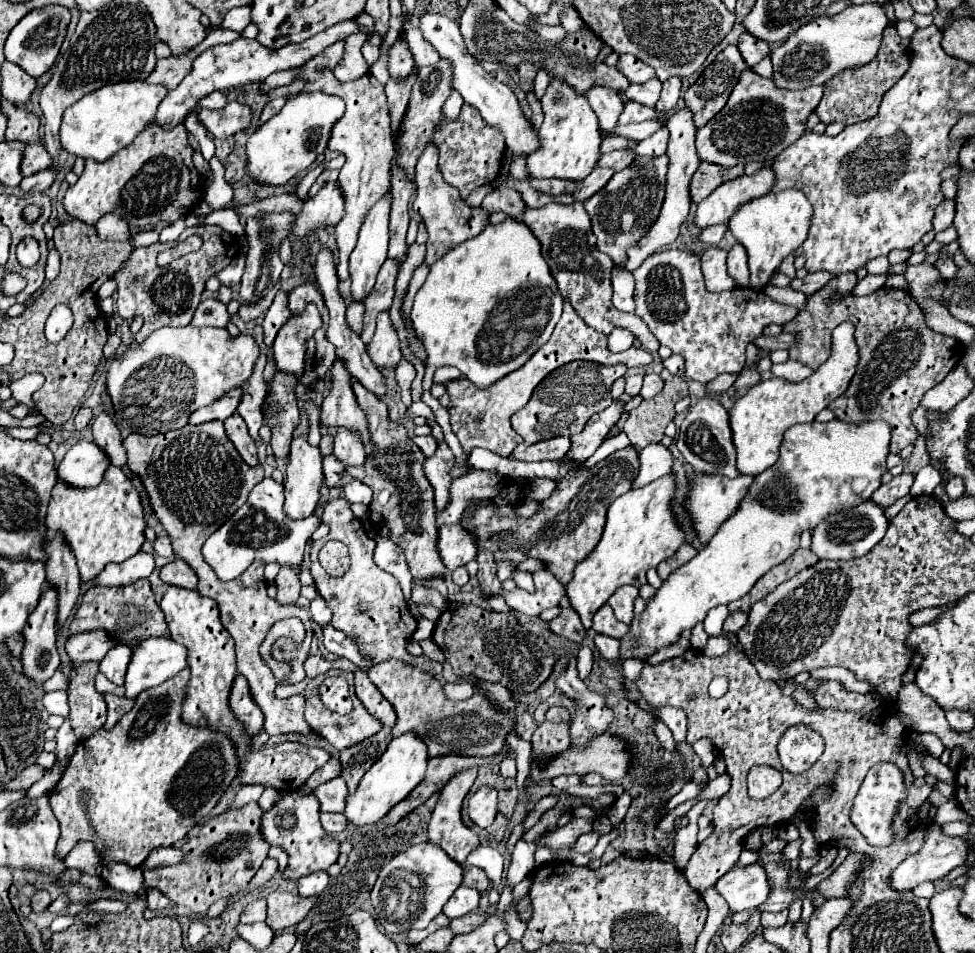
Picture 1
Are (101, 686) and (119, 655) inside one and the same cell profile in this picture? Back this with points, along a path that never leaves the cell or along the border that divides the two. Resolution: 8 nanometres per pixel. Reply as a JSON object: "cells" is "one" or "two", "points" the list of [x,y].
{"cells":"two","points":[[99,671],[102,672],[102,674],[104,674],[104,676],[106,676],[108,680],[114,682],[115,685],[124,687]]}

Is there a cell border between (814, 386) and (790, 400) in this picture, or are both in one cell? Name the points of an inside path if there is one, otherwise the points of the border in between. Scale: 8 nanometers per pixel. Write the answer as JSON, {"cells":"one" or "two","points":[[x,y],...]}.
{"cells":"one","points":[[802,392]]}

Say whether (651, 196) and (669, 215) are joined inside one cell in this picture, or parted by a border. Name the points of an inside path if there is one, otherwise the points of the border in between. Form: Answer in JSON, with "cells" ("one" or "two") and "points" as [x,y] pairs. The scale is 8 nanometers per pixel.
{"cells":"two","points":[[638,240],[646,235],[646,232],[650,230],[650,226],[654,225],[656,218],[660,215],[665,198],[667,165],[669,161]]}

